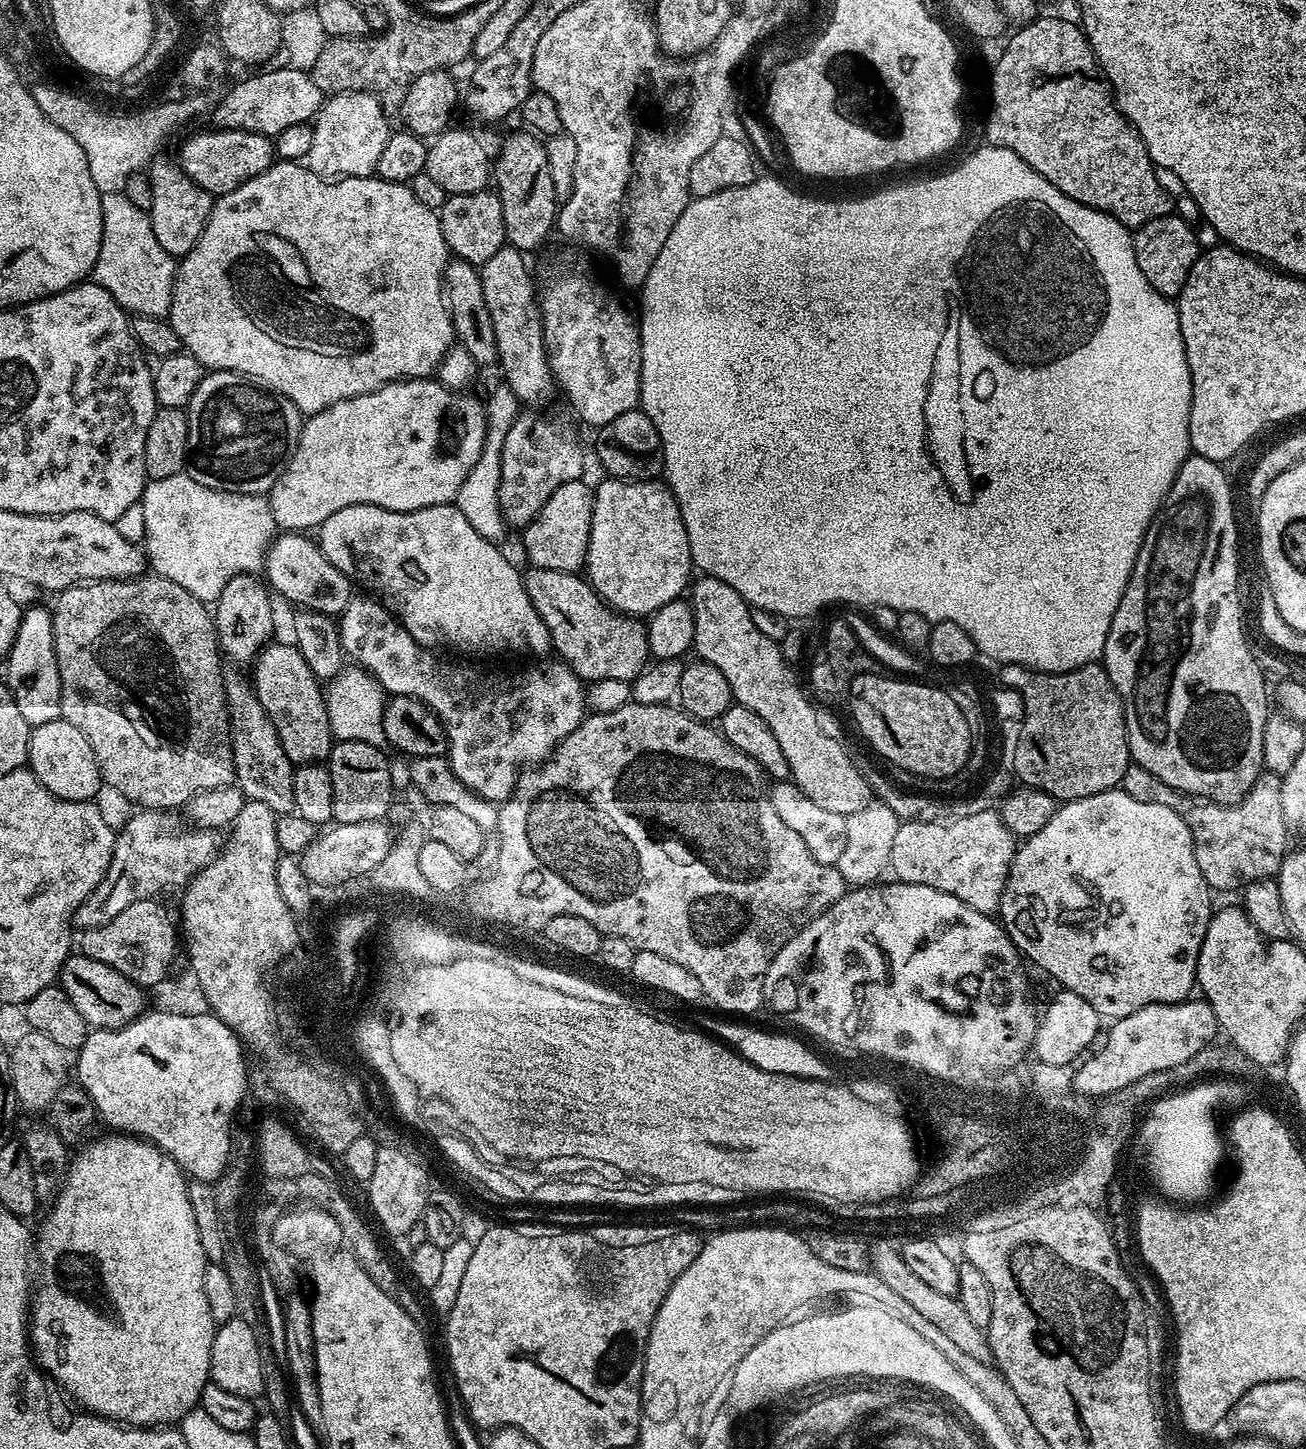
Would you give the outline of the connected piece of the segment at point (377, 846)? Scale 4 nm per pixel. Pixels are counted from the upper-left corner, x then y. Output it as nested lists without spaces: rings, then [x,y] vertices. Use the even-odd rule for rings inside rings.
[[[378,820],[336,824],[324,830],[329,830],[329,832],[322,833],[320,837],[317,835],[298,860],[309,885],[315,886],[317,889],[335,889],[336,884],[356,880],[359,876],[367,877],[394,847],[394,832],[392,834],[386,825],[387,823]]]

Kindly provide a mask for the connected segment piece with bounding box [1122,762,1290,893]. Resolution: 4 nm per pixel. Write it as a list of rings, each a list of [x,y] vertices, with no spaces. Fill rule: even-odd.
[[[1129,763],[1122,781],[1122,787],[1134,802],[1154,802],[1162,806],[1170,806],[1186,822],[1186,826],[1192,835],[1192,845],[1198,858],[1198,870],[1202,870],[1202,878],[1208,884],[1209,889],[1220,892],[1232,892],[1243,889],[1253,884],[1255,880],[1266,880],[1275,877],[1280,871],[1280,863],[1284,861],[1289,851],[1290,833],[1288,823],[1282,814],[1282,779],[1275,772],[1261,771],[1254,786],[1237,804],[1217,804],[1214,800],[1206,800],[1203,796],[1190,796],[1171,788],[1166,782],[1162,782],[1150,770],[1146,770],[1141,764]]]

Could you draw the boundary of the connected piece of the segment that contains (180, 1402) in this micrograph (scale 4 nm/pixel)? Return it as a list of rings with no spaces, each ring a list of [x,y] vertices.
[[[108,1134],[112,1136],[100,1136],[97,1140],[89,1139],[87,1143],[79,1149],[80,1153],[71,1157],[68,1165],[67,1175],[64,1177],[63,1184],[56,1192],[54,1199],[51,1201],[52,1209],[48,1212],[48,1217],[40,1224],[40,1233],[37,1231],[34,1236],[34,1256],[38,1261],[38,1271],[34,1276],[34,1291],[30,1297],[30,1344],[34,1349],[35,1355],[38,1357],[38,1364],[41,1369],[49,1377],[53,1376],[78,1403],[81,1409],[87,1410],[89,1413],[98,1416],[107,1416],[113,1422],[119,1422],[125,1426],[135,1426],[138,1428],[151,1428],[153,1426],[172,1426],[184,1419],[184,1415],[197,1407],[200,1402],[200,1395],[206,1385],[210,1383],[210,1350],[214,1346],[214,1334],[217,1330],[217,1323],[210,1314],[210,1302],[206,1300],[205,1294],[205,1270],[207,1268],[207,1260],[202,1253],[202,1244],[198,1239],[197,1222],[194,1220],[193,1207],[190,1206],[188,1180],[176,1161],[171,1160],[164,1152],[160,1151],[155,1145],[149,1144],[147,1141],[139,1139],[127,1134]]]

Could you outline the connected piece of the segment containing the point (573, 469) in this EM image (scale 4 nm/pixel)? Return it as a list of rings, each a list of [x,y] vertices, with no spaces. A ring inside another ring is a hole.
[[[521,414],[510,426],[501,450],[500,512],[509,529],[523,530],[546,506],[550,494],[571,480],[581,479],[584,452],[576,441],[576,428],[568,420]]]

